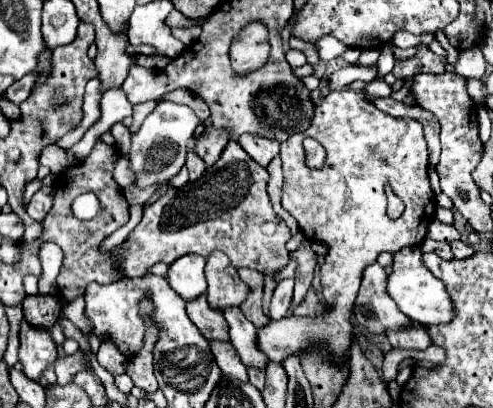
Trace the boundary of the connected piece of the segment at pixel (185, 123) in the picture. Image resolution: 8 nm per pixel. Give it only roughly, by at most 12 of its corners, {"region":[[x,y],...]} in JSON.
{"region":[[161,100],[133,136],[135,184],[185,164],[197,114]]}

